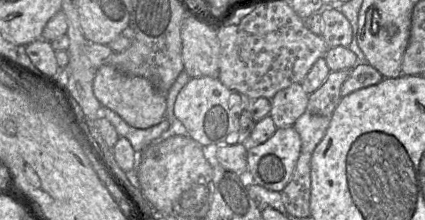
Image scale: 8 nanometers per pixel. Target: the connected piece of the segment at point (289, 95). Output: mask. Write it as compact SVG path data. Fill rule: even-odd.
M294 83L278 91L271 99L270 117L277 129L293 126L307 110L309 95L301 83Z

